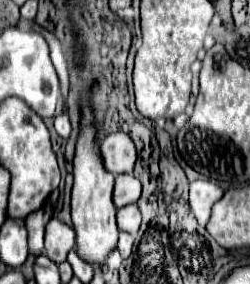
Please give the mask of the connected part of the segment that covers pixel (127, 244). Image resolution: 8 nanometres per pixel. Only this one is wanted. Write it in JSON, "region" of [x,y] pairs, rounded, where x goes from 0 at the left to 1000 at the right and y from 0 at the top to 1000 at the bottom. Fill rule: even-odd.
{"region":[[[476,820],[476,863],[468,863],[468,877],[476,877],[476,891],[484,891],[484,905],[492,912],[508,912],[516,898],[524,898],[524,884],[532,884],[532,835],[516,827],[516,820]]]}

